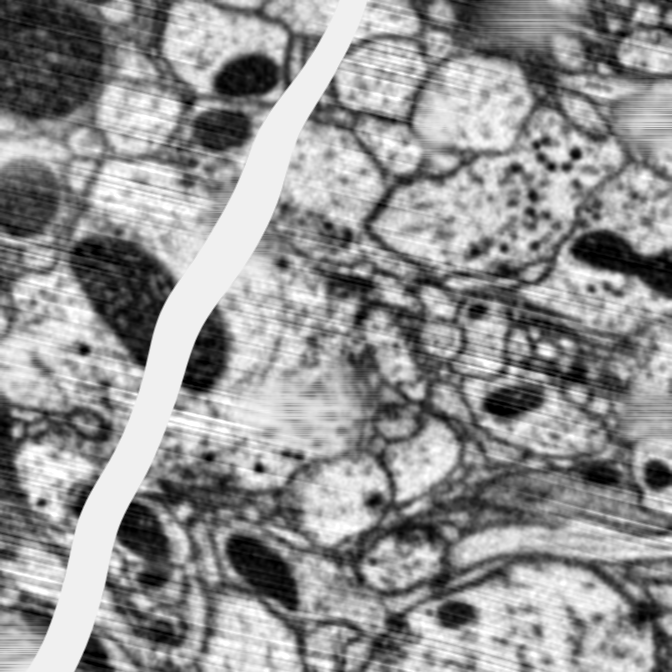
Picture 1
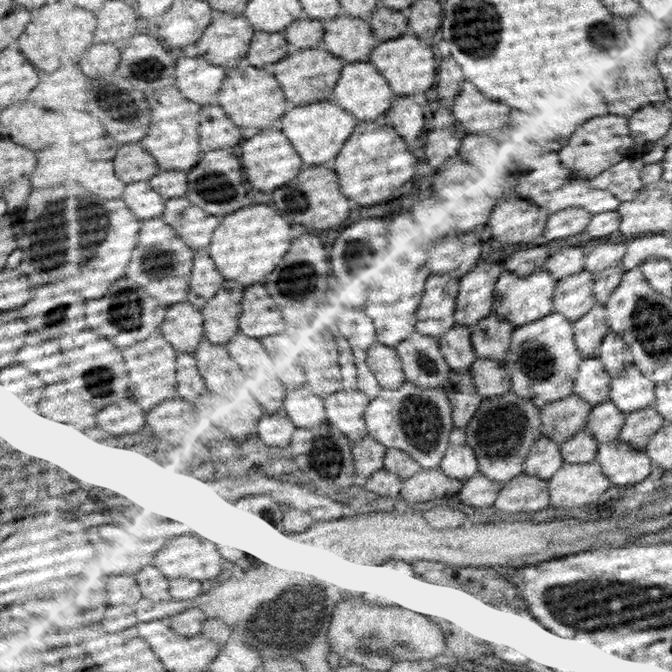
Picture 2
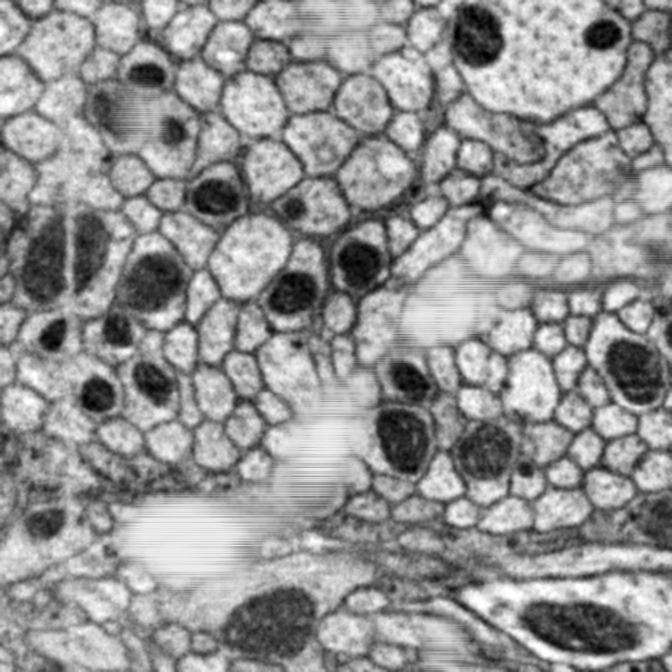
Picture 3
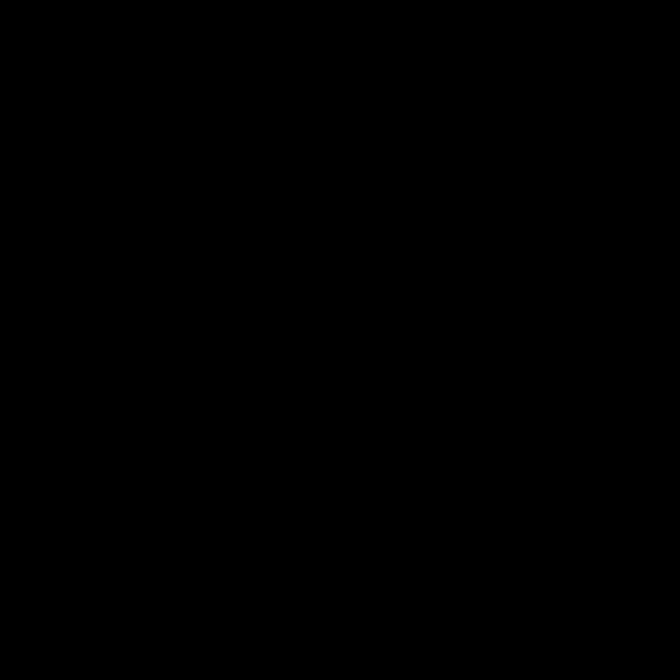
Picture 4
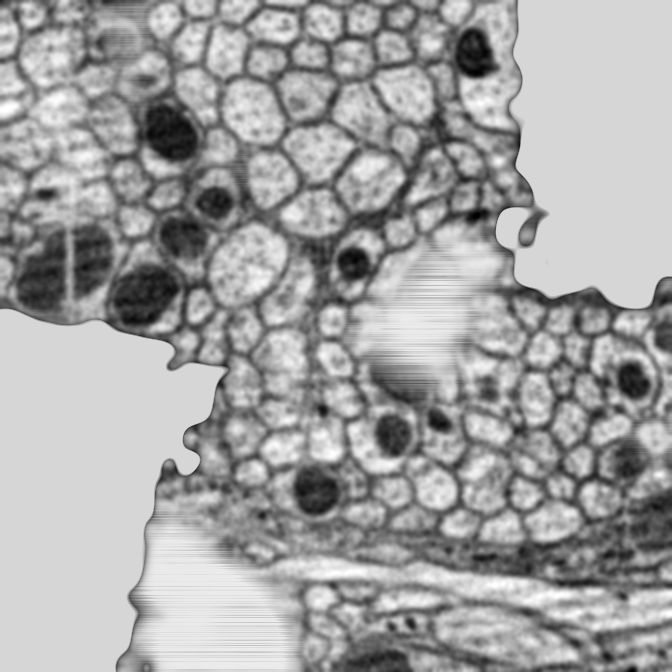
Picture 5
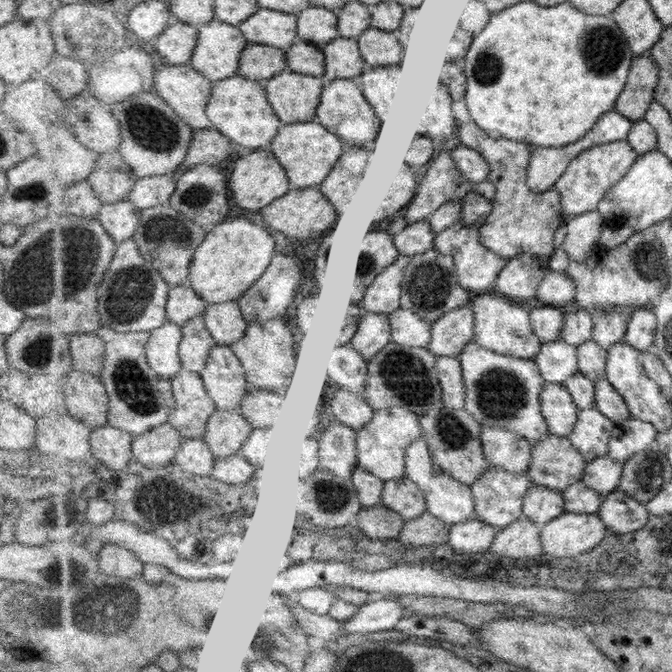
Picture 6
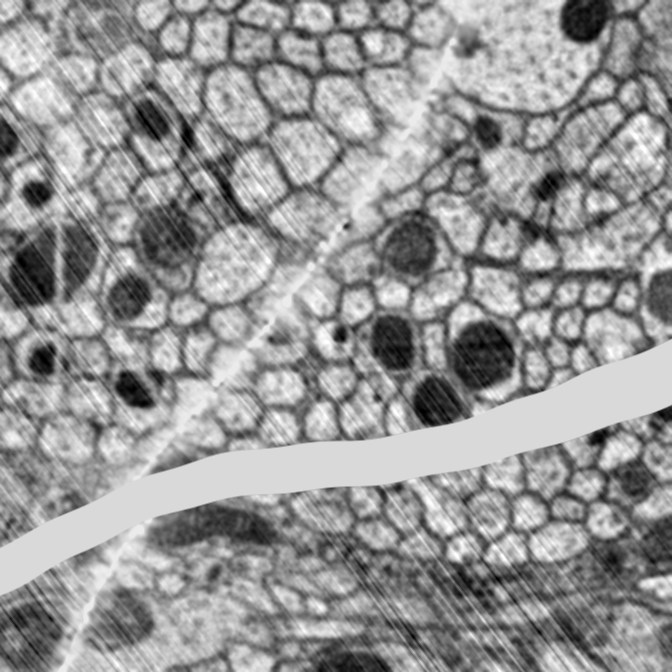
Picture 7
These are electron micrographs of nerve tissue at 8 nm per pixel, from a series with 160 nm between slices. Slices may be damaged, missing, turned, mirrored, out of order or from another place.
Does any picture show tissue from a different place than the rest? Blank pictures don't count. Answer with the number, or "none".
1

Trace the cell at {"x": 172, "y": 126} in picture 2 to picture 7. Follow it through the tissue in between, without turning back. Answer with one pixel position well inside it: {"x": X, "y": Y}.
{"x": 160, "y": 136}

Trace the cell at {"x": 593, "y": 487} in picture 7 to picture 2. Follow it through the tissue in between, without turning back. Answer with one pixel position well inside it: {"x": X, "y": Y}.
{"x": 607, "y": 423}

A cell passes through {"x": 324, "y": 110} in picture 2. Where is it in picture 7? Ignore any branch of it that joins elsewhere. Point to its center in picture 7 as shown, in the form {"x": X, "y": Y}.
{"x": 306, "y": 149}

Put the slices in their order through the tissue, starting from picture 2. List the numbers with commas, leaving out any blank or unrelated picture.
2, 3, 5, 6, 7

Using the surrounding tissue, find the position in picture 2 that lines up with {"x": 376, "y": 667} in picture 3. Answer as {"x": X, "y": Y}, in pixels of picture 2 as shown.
{"x": 378, "y": 671}

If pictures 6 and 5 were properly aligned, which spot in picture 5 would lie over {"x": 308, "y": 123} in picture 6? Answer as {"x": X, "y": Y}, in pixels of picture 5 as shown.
{"x": 317, "y": 126}

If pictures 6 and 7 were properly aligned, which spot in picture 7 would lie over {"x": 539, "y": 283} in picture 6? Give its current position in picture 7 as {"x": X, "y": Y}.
{"x": 530, "y": 244}

